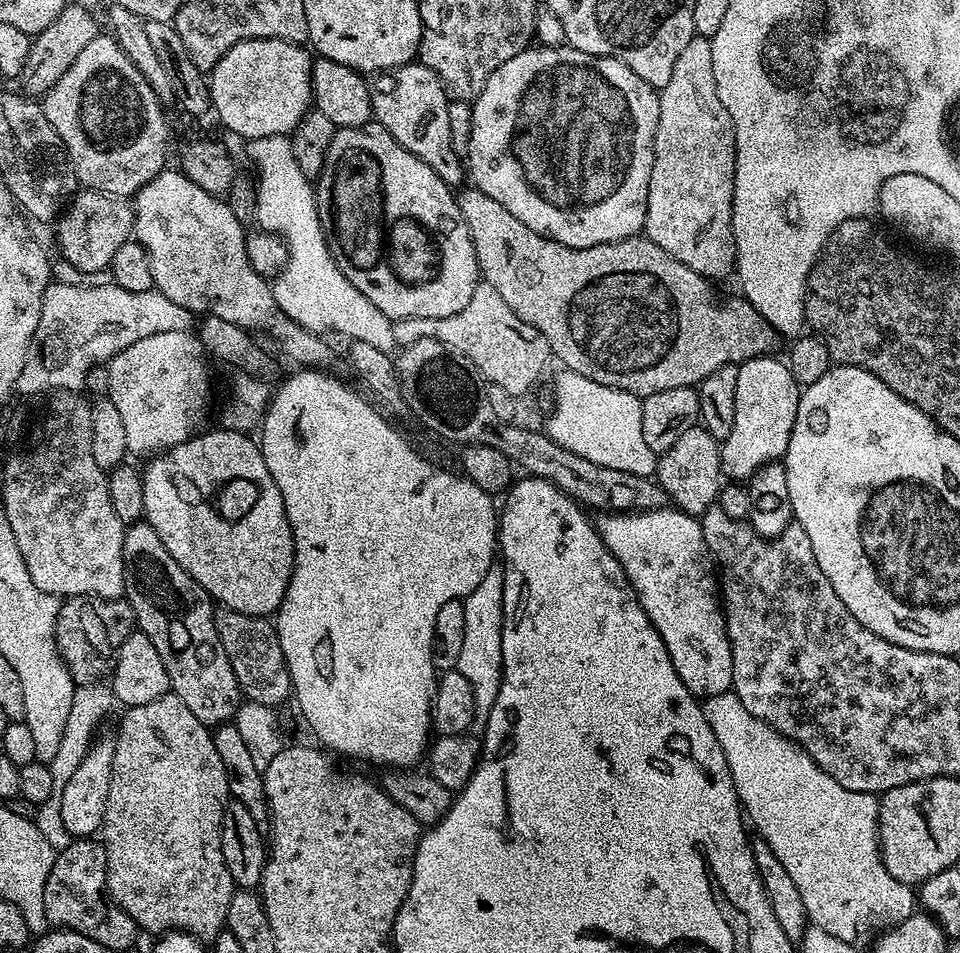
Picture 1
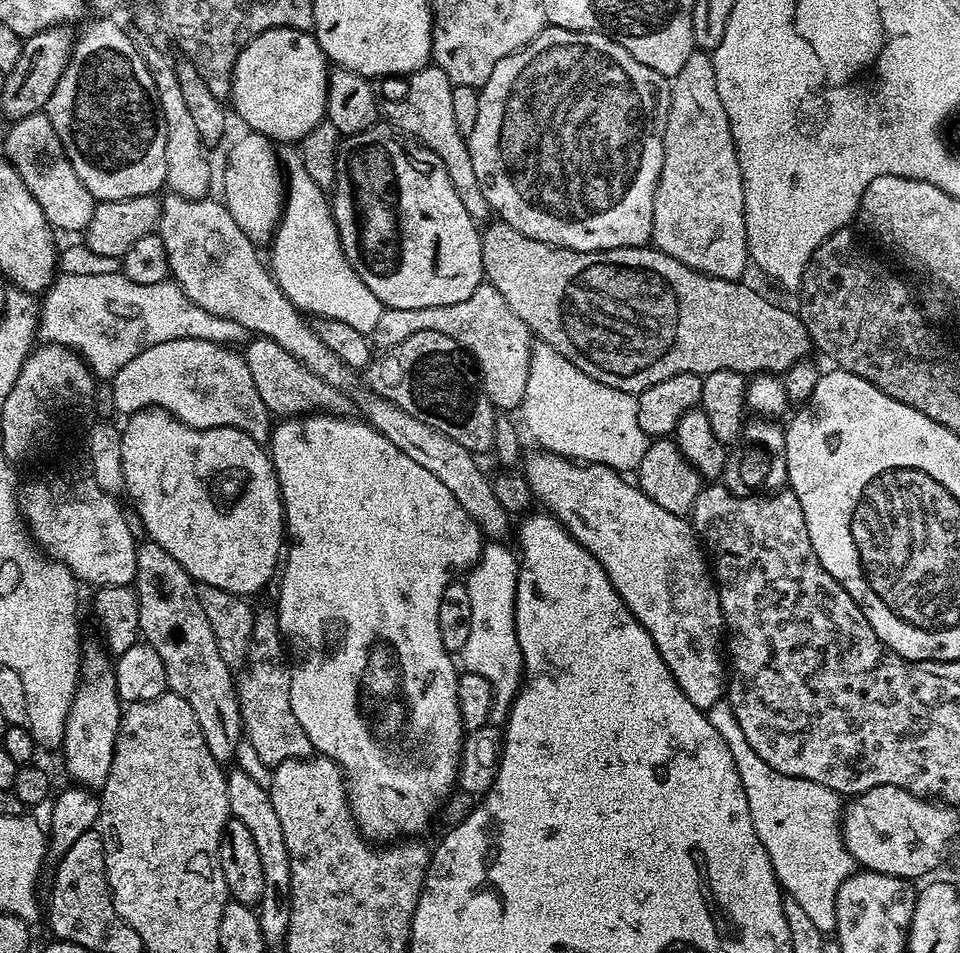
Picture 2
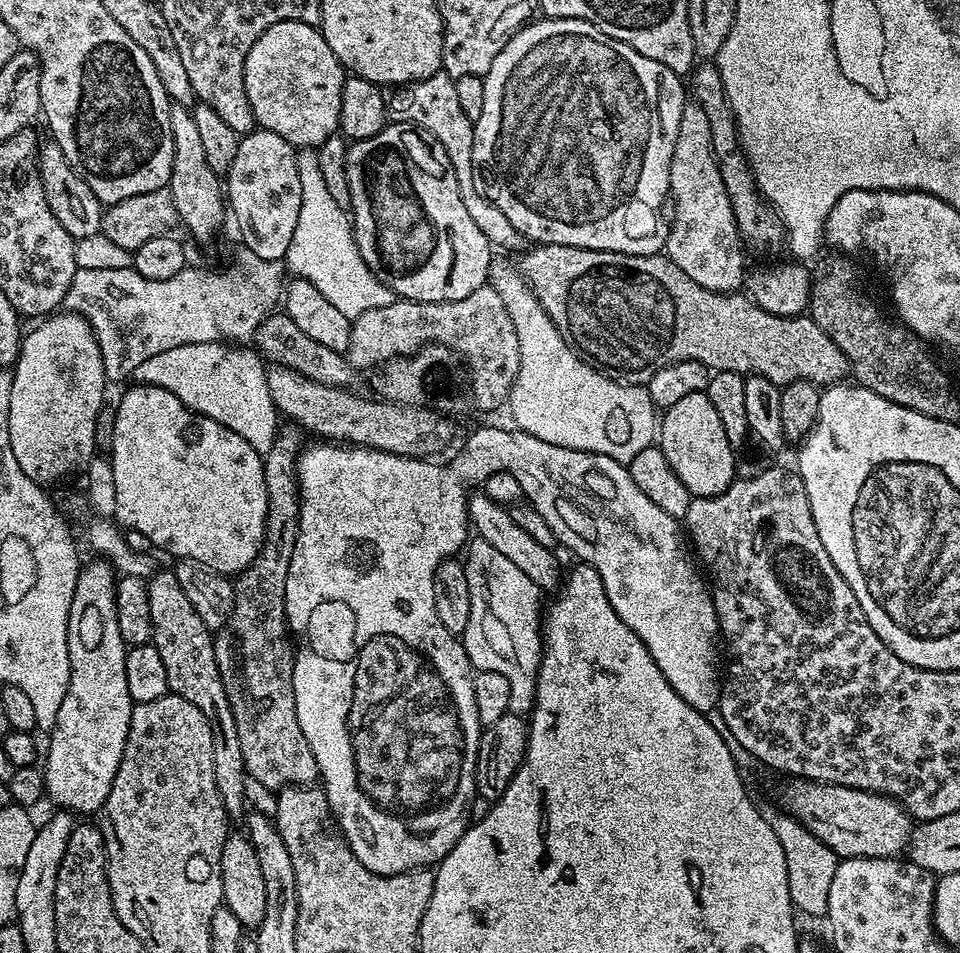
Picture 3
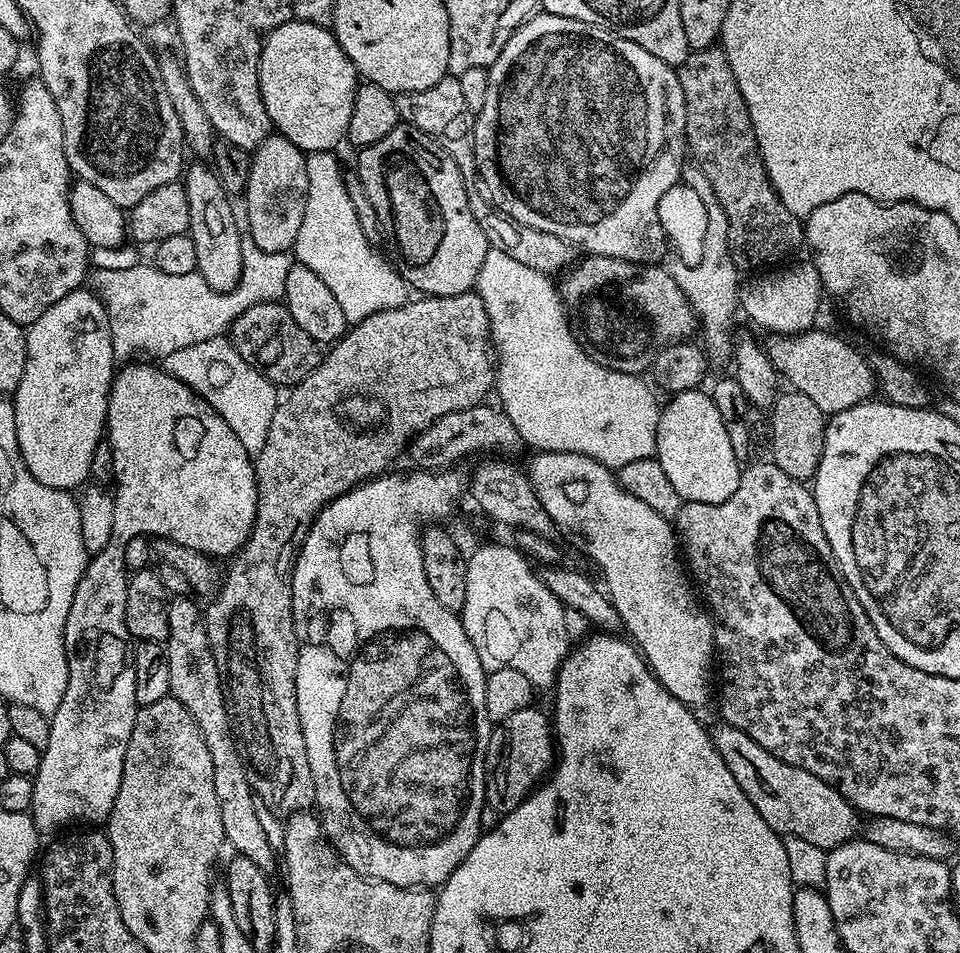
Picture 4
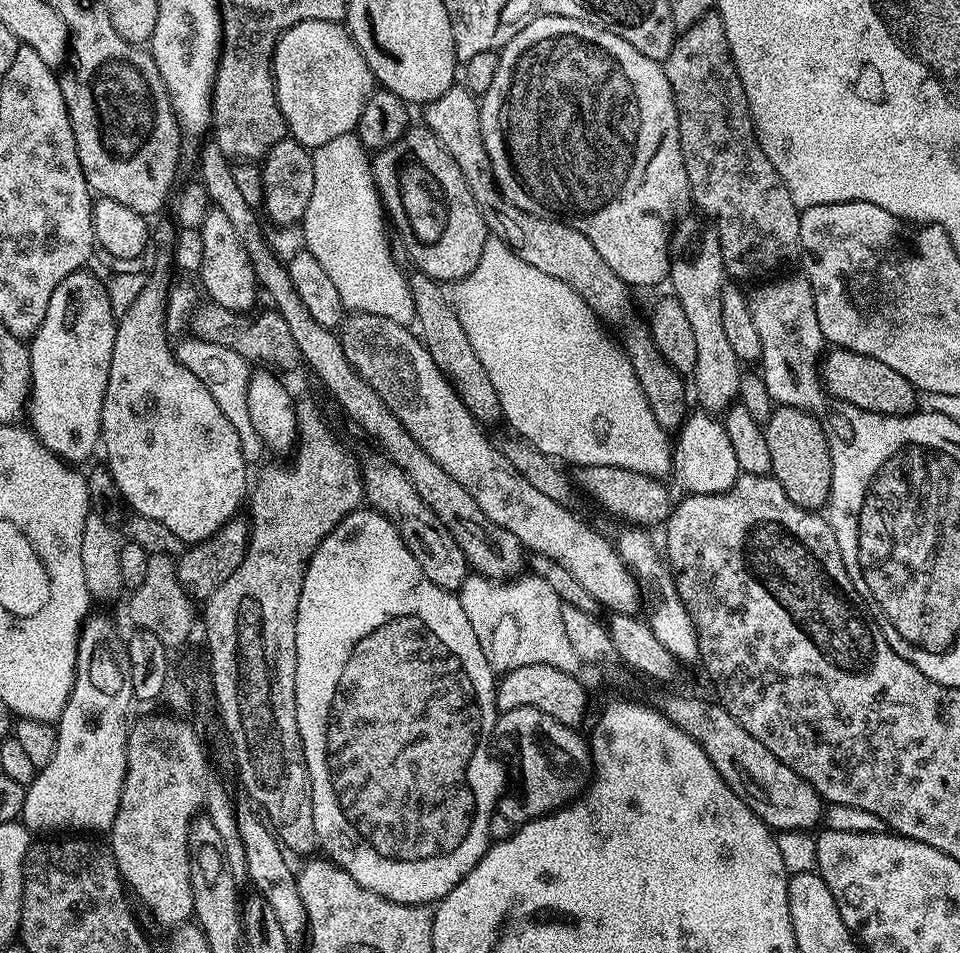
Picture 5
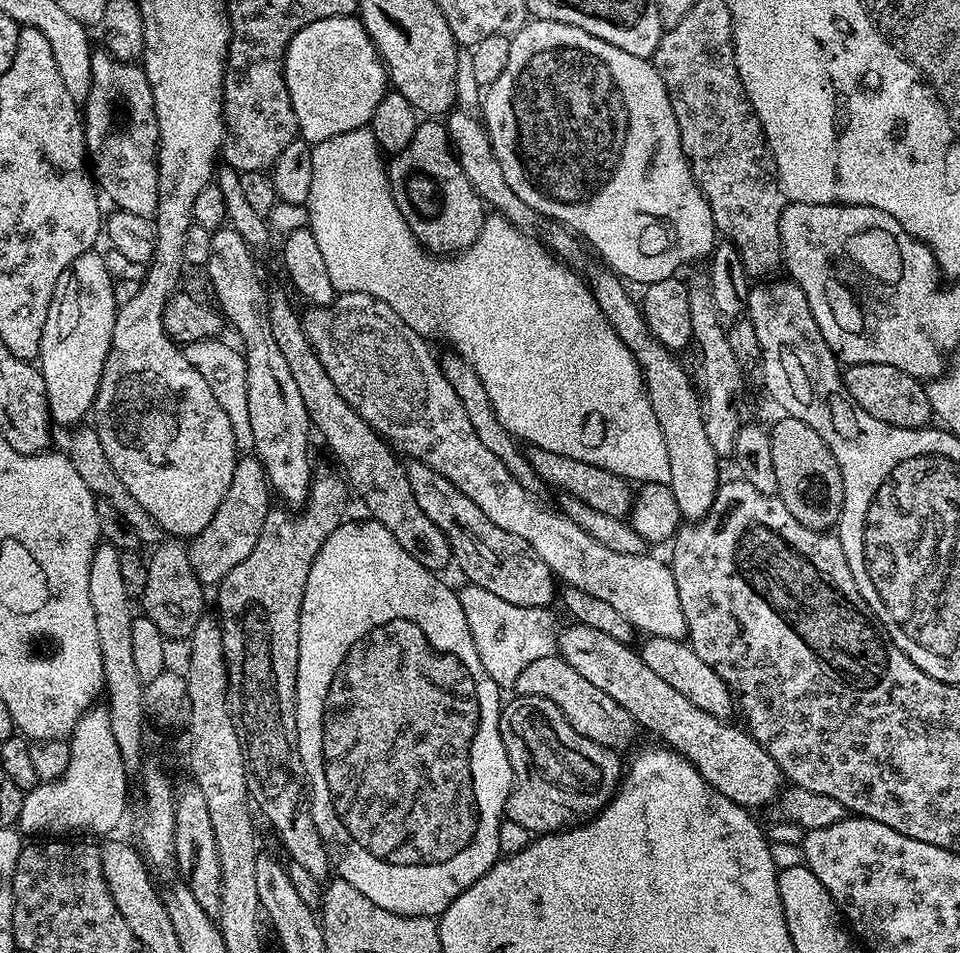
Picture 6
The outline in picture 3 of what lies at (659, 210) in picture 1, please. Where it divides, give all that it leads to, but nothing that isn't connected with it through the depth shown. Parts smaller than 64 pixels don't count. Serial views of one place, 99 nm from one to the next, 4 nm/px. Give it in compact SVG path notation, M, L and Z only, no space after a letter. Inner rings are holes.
M696 102L685 103L684 109L682 110L682 122L678 126L678 142L674 142L674 158L670 158L670 204L673 204L676 209L672 212L673 220L670 220L670 227L668 229L668 242L666 245L666 255L668 259L674 262L674 266L678 266L678 270L685 272L689 278L694 278L694 282L698 282L698 286L706 286L706 290L714 290L715 292L737 291L737 289L743 285L746 275L746 267L744 268L746 248L741 241L740 231L736 225L736 215L732 209L732 199L726 190L726 182L720 173L720 161L716 159L716 155L712 149L708 116L704 113L703 107Z

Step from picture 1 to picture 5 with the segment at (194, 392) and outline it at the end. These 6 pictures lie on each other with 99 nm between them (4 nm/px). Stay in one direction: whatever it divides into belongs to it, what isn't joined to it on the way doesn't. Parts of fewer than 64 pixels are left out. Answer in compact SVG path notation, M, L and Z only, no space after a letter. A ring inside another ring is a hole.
M195 338L187 339L180 345L178 343L175 345L174 351L178 362L182 362L182 366L186 366L186 370L190 370L190 374L194 374L194 378L198 378L202 382L202 386L206 386L206 390L210 390L210 398L214 398L214 402L218 402L218 410L222 410L222 414L226 414L230 426L234 426L234 430L238 430L244 461L249 466L259 465L265 459L263 456L266 456L266 446L260 435L254 430L254 422L250 422L250 406L246 406L250 375L248 361L242 359L238 354L234 354L234 350L226 350L226 346L214 346L214 342Z

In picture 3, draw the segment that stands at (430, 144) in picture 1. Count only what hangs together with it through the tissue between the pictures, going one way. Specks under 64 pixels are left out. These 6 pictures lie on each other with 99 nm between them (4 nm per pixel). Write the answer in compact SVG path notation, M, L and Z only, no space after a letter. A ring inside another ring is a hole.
M441 70L435 72L430 78L415 81L411 85L410 91L412 91L413 116L411 119L416 127L424 128L430 134L434 134L434 138L438 142L442 142L442 150L446 150L446 158L450 158L450 166L454 166L462 202L466 205L470 218L474 218L478 230L482 230L482 234L486 234L488 243L492 245L493 249L505 248L508 252L517 251L516 253L519 253L526 244L524 235L518 230L514 230L514 226L510 226L510 218L506 218L506 214L502 214L502 210L498 210L498 206L494 206L477 192L478 173L476 165L472 162L474 158L474 122L470 118L466 118L466 114L462 111L455 79Z

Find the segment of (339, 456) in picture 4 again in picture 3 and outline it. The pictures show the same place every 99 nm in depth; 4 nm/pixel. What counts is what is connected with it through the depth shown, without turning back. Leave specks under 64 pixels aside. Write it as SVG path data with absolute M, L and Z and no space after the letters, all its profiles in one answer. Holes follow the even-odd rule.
M491 283L474 290L474 294L466 294L466 298L450 302L396 298L386 306L378 306L378 310L366 310L352 320L346 355L353 369L371 369L391 362L397 356L411 356L425 344L444 344L454 349L469 369L476 368L476 381L473 384L471 381L470 388L476 391L474 404L482 411L492 412L507 405L508 396L518 378L520 347L510 314L506 314L506 306L502 306L502 298L498 298L498 290L494 290ZM281 431L274 446L263 456L268 517L260 552L245 572L235 577L236 604L228 616L228 623L214 636L214 654L218 662L218 674L222 674L222 686L234 714L234 726L238 726L238 742L242 742L244 770L249 777L257 779L266 788L279 790L293 786L308 786L317 779L316 759L298 726L298 710L294 702L294 678L292 661L294 644L290 636L288 619L284 613L286 574L290 570L290 558L294 554L294 542L298 534L300 517L300 489L296 479L296 462L302 451L300 436L296 432Z

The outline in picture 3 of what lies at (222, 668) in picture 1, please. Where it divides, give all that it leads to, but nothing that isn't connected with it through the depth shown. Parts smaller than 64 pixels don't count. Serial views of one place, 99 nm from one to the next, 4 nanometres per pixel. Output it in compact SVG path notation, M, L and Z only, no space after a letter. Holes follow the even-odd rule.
M157 571L147 581L152 618L152 639L162 663L166 666L169 689L175 695L194 702L198 710L210 722L212 745L214 746L214 782L218 782L218 794L229 817L243 817L246 812L243 784L246 777L242 742L238 742L238 726L234 726L234 714L222 686L222 674L218 674L218 662L214 654L214 636L209 628L198 618L190 598L182 594L175 571Z

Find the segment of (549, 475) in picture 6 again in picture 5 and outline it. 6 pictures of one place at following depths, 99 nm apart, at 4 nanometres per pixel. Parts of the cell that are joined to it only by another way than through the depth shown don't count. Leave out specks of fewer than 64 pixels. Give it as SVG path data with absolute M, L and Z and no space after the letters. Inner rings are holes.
M585 464L575 469L575 483L581 484L606 511L632 526L663 525L674 507L674 499L668 493L665 481L658 476L640 474L638 470L626 470L622 466L598 466Z

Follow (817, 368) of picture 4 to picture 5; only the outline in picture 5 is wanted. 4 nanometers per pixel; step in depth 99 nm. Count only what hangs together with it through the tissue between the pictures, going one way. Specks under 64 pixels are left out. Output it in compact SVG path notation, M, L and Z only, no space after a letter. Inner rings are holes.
M833 347L831 351L820 364L820 378L832 400L842 400L856 408L883 416L906 416L917 411L916 388L909 380L902 378L898 370L890 370L890 366L878 362L878 358L866 358L854 350Z

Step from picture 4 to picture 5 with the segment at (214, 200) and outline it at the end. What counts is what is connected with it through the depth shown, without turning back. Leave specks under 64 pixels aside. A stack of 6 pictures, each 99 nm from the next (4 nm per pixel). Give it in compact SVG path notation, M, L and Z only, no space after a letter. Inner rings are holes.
M209 207L206 218L200 227L202 234L202 266L198 273L200 284L209 301L218 306L226 306L235 312L251 313L257 307L256 294L258 285L251 260L234 231L230 218L222 214L222 210ZM253 307L253 308L252 308Z

